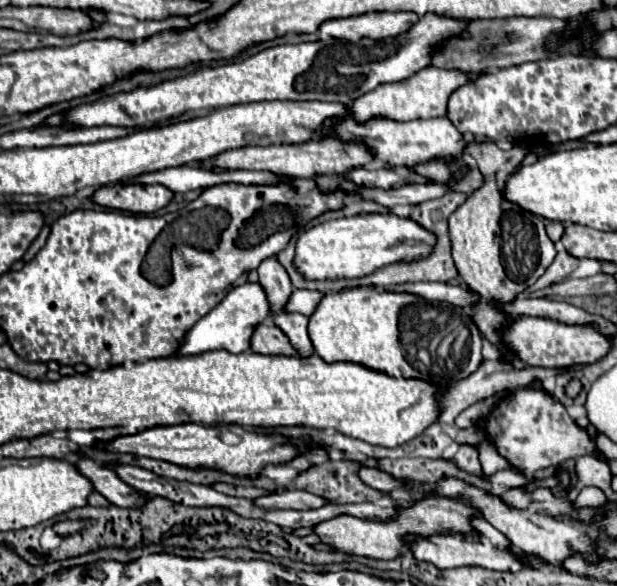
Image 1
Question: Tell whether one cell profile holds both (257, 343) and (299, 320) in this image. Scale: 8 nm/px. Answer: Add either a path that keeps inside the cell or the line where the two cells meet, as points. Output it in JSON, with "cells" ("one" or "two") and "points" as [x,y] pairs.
{"cells":"two","points":[[272,324],[276,325],[288,336],[298,355]]}

